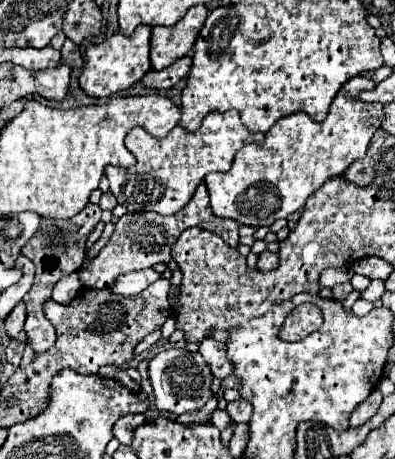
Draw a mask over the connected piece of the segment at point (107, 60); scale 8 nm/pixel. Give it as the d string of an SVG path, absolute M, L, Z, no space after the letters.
M138 25L130 37L124 37L122 33L114 33L98 45L88 45L86 65L82 69L78 83L88 97L110 97L118 91L124 91L150 71L148 51L150 51L150 27L148 25Z

